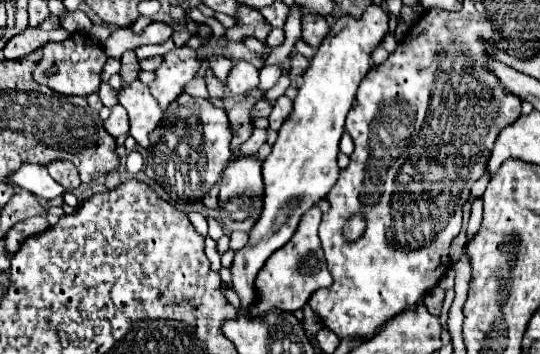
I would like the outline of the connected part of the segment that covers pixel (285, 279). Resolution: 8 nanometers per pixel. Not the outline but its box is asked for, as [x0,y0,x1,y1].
[252,206,332,316]

